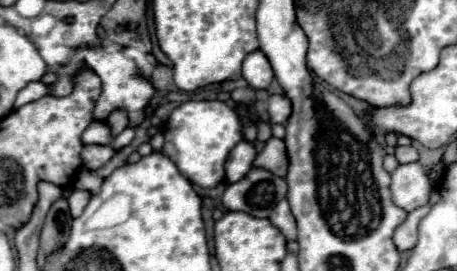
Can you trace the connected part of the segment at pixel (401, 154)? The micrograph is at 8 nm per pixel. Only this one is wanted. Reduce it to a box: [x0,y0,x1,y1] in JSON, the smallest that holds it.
[395,146,419,164]

